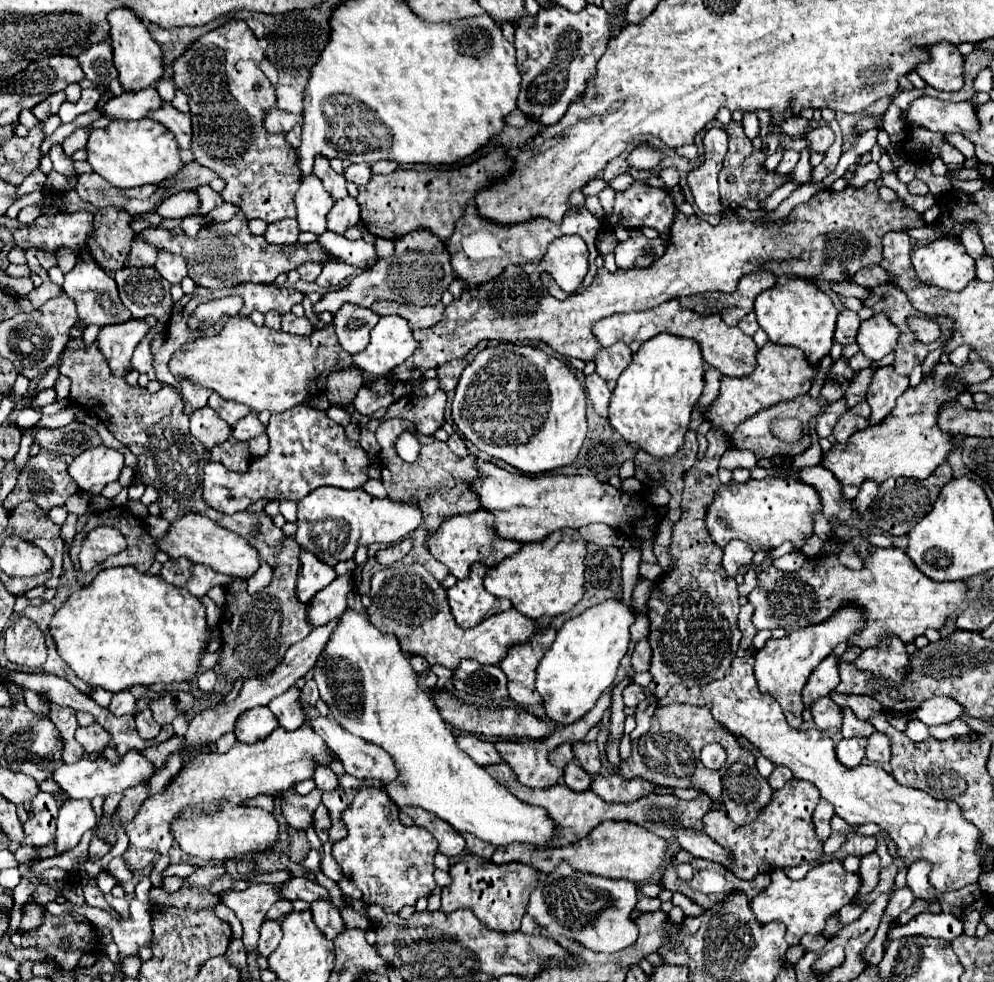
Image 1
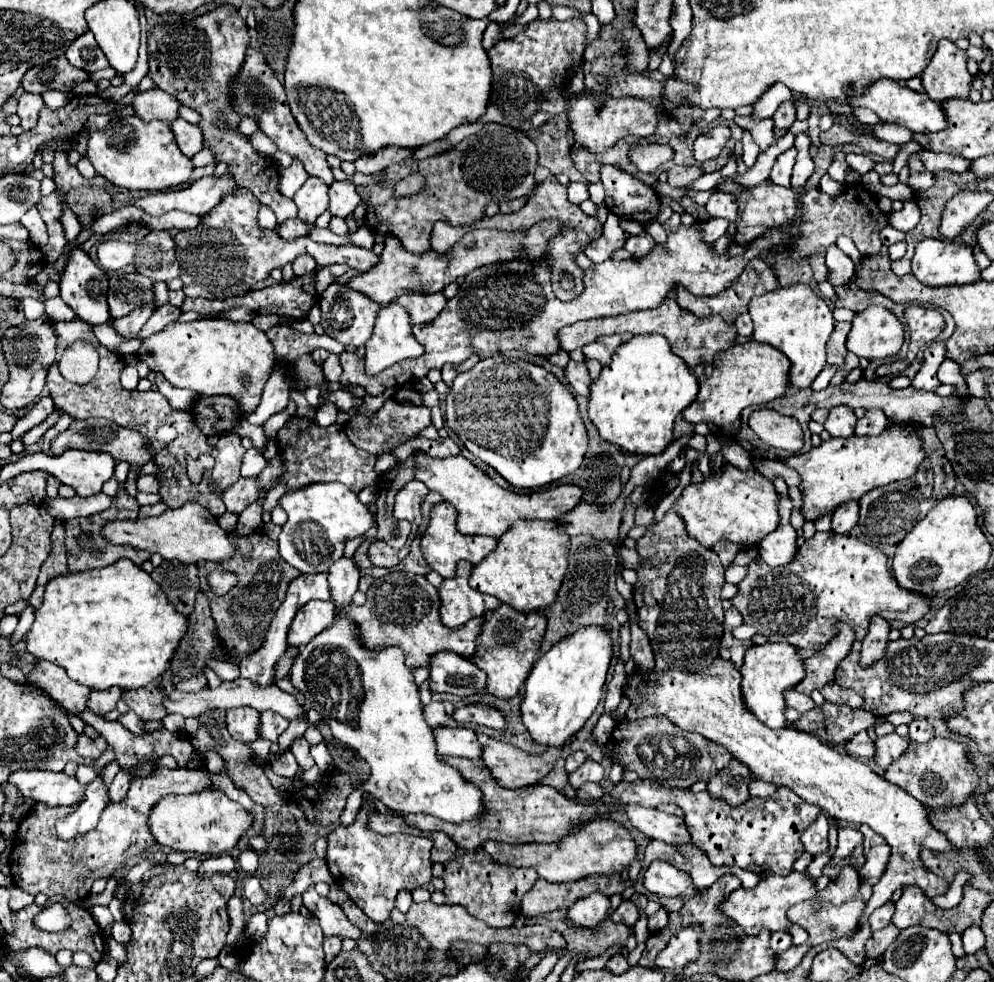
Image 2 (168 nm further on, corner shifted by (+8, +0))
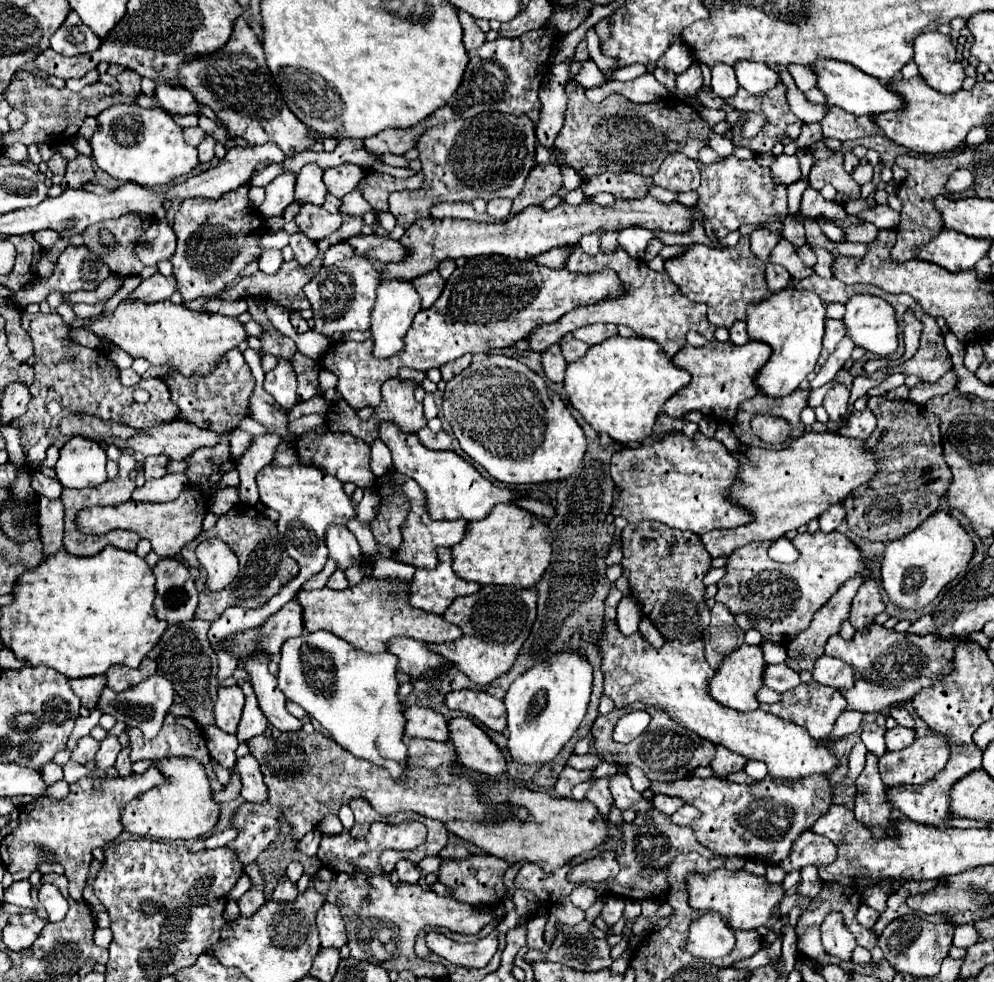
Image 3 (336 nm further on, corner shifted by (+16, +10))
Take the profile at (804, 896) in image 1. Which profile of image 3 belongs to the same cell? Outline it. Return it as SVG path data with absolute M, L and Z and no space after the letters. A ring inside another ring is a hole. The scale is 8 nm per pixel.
M718 868L712 874L690 874L686 878L690 892L690 906L696 910L714 910L722 914L730 922L734 930L752 930L766 926L774 908L780 904L784 896L782 884L770 884L766 876L754 876L744 870L730 872L726 868Z

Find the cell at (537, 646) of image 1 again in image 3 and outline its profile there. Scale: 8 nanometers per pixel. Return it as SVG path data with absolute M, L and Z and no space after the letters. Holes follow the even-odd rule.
M488 584L472 596L456 598L442 616L444 620L460 626L464 630L464 638L434 644L436 650L454 662L472 682L484 686L504 676L516 662L516 656L536 620L536 590Z

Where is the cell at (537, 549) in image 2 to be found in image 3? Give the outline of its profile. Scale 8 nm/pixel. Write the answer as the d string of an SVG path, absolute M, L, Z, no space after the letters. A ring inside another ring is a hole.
M498 504L484 520L470 522L462 542L452 548L454 572L462 580L534 588L546 572L552 556L552 532L548 524L516 504Z

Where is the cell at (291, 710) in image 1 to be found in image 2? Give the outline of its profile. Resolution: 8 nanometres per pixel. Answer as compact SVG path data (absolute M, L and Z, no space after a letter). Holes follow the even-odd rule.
M262 712L260 714L260 738L276 742L278 736L288 728L288 720L276 712Z

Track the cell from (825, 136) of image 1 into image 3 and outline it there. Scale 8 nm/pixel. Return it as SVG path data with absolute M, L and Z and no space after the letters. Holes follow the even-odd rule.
M828 106L828 112L820 124L822 124L824 136L832 136L842 142L880 134L880 128L876 128L876 122L872 116L850 116L850 112L844 112L842 108L832 108L832 106Z

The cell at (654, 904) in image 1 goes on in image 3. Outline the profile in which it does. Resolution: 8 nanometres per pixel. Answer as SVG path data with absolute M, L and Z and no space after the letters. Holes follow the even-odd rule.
M610 894L608 900L606 900L606 904L604 904L604 908L602 908L602 912L600 912L600 916L602 916L602 920L604 920L606 924L614 926L614 924L620 920L622 910L624 910L624 898Z

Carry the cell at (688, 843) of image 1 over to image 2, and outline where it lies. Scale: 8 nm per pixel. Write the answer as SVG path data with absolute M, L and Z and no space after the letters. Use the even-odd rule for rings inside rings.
M628 804L624 806L626 816L630 820L630 824L640 830L642 834L646 834L648 838L656 838L668 844L686 844L690 842L688 838L688 830L682 818L660 812L656 808L644 808L638 804Z

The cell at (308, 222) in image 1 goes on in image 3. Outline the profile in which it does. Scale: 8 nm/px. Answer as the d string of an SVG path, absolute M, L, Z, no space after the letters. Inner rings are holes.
M306 164L300 172L298 172L298 178L296 178L296 192L294 192L294 198L300 202L300 204L322 204L324 202L324 196L328 194L324 182L322 182L322 174L324 170L316 164Z

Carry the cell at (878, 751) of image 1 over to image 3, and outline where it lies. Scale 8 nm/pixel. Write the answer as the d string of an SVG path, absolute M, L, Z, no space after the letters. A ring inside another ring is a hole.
M902 726L886 730L886 748L890 752L902 750L902 748L906 748L906 746L910 746L914 742L914 734L916 732L912 728L902 728Z

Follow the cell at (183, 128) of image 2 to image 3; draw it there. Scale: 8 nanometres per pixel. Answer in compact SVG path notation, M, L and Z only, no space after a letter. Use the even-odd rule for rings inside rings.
M184 128L182 130L184 132L184 140L190 144L190 146L198 146L200 144L200 140L204 138L204 130L202 128Z

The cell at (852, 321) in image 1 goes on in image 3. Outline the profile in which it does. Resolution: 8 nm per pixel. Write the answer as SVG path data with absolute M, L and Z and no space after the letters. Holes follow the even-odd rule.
M828 318L828 320L826 320L824 350L822 350L822 356L818 358L818 364L820 364L820 366L826 362L828 354L832 354L832 352L834 352L836 344L844 338L844 334L846 334L846 328L844 328L844 322L842 322L842 320L832 320L832 318Z

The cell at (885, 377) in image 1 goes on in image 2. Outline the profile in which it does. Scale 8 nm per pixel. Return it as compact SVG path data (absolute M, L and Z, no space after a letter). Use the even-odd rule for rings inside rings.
M868 410L856 424L856 436L878 436L884 432L884 426L888 426L888 418L880 410Z

